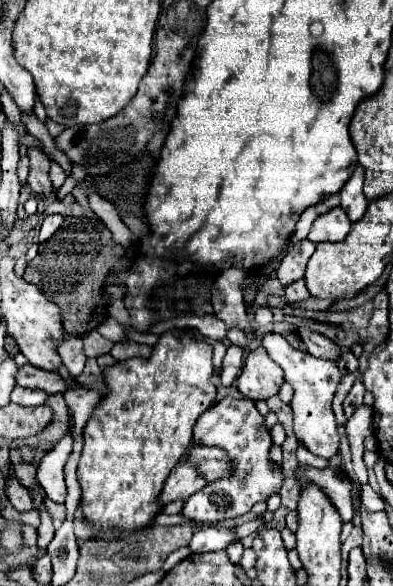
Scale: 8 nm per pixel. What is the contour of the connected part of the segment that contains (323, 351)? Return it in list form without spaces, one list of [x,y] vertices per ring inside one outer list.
[[[299,328],[299,336],[307,346],[307,352],[315,358],[325,358],[325,360],[333,360],[337,362],[337,358],[341,356],[341,346],[337,346],[335,342],[331,342],[329,338],[309,332],[305,328]]]

